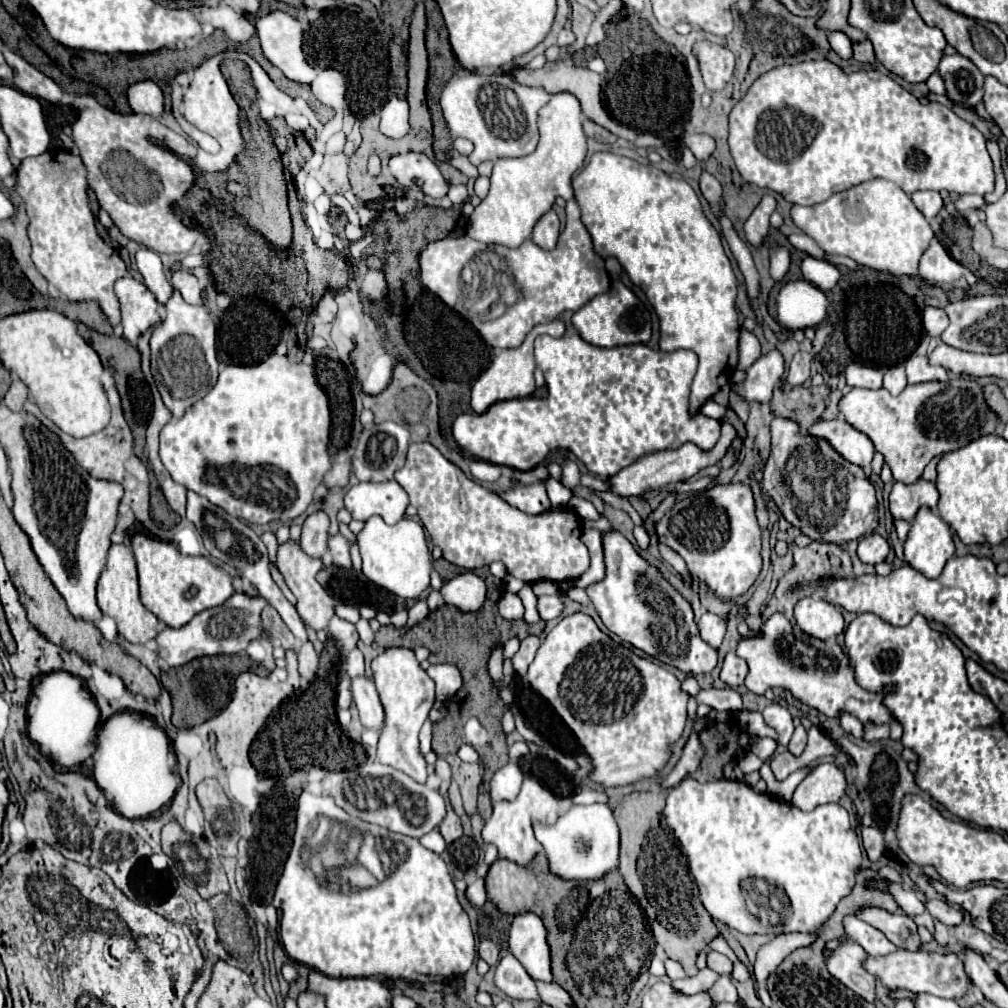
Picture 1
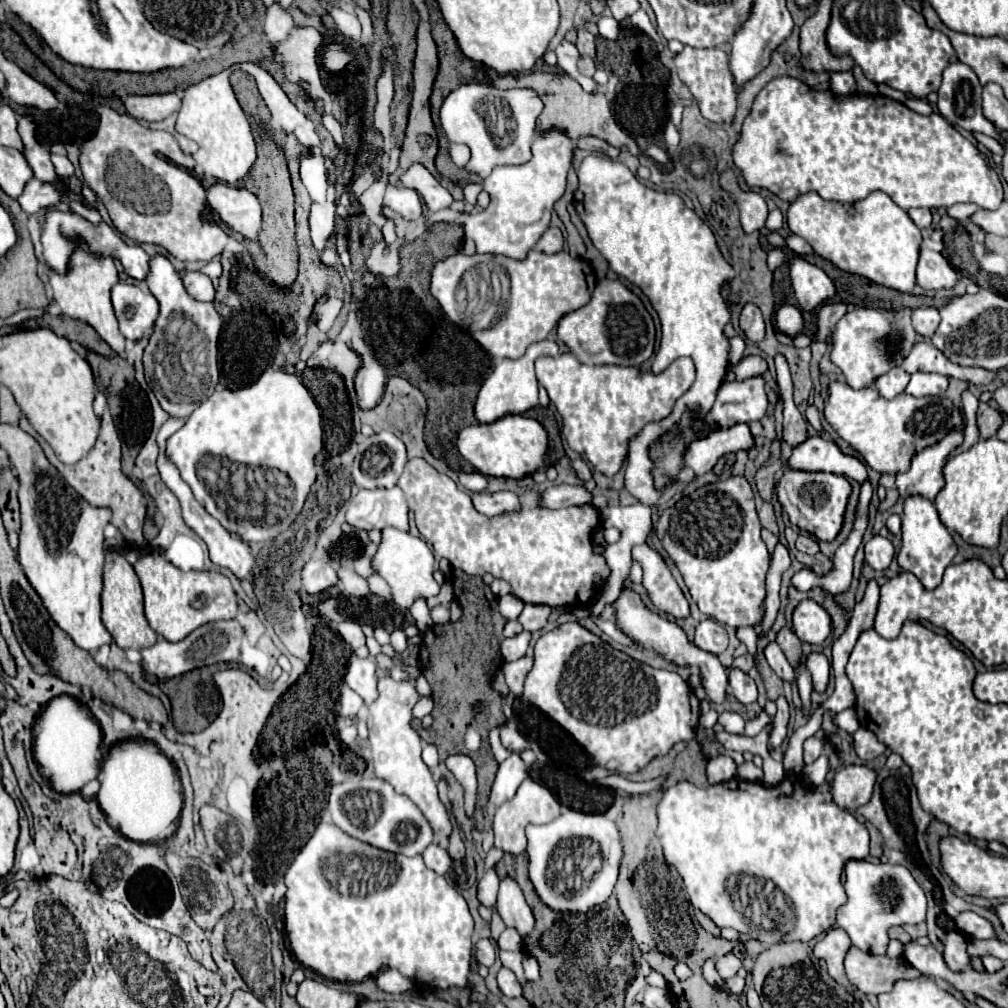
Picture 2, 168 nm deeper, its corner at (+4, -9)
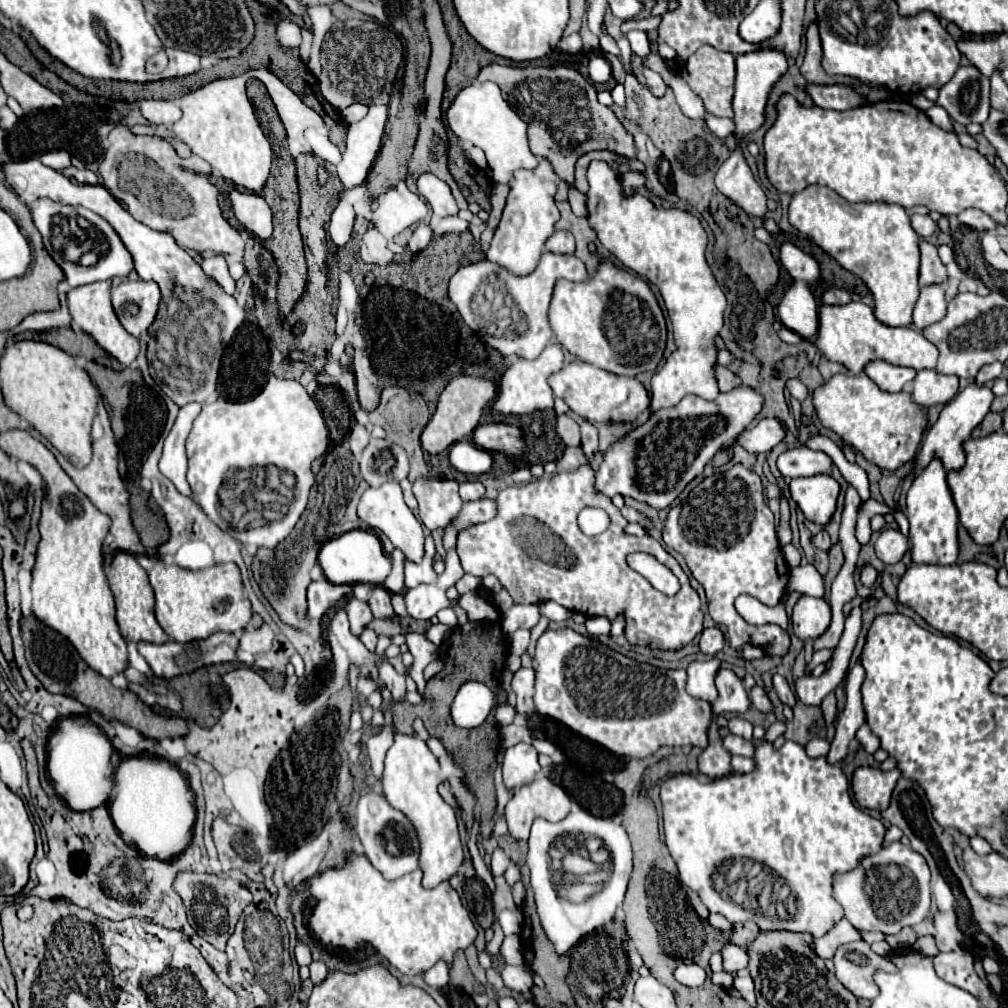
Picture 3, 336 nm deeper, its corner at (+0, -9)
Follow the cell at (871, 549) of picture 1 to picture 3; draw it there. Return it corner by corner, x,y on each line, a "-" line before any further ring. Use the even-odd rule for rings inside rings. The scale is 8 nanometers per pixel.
886,528
880,532
874,548
876,548
876,556
884,564
896,564
902,560
904,552
908,550
908,538
900,530

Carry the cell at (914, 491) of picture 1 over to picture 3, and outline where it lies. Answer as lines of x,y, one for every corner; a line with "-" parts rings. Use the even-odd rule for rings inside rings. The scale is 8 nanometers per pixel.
976,382
968,384
962,392
956,394
956,398
952,398
944,410
940,412
938,420
932,424
930,432
924,438
924,444
918,452
918,468
924,468
932,458
940,458
944,462
946,470
960,470
964,466
964,450
962,450
962,442
970,436
970,432
982,422
982,418
990,412
990,407
994,400
994,392
988,386
980,386

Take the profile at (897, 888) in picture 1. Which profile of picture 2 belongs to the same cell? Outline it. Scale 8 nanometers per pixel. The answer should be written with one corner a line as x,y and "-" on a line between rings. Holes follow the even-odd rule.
850,860
846,864
844,890
848,894
848,902
838,908
836,924
848,934
856,948
870,956
886,954
890,942
886,930
890,926
920,924
926,916
926,896
904,866

